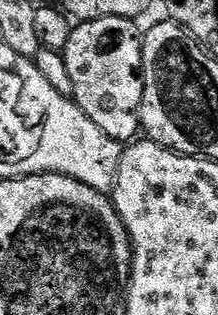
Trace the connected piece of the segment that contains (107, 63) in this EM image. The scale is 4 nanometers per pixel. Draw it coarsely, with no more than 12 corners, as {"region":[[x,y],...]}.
{"region":[[83,20],[62,51],[74,103],[108,138],[139,135],[134,20]]}

